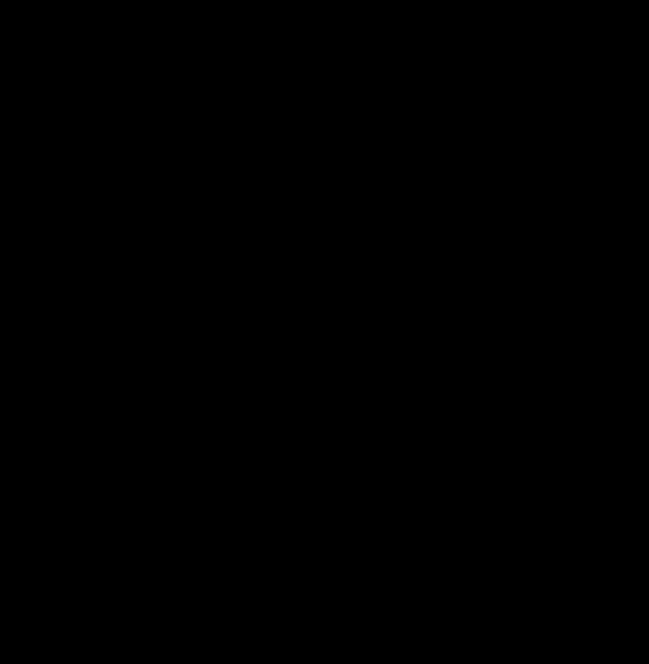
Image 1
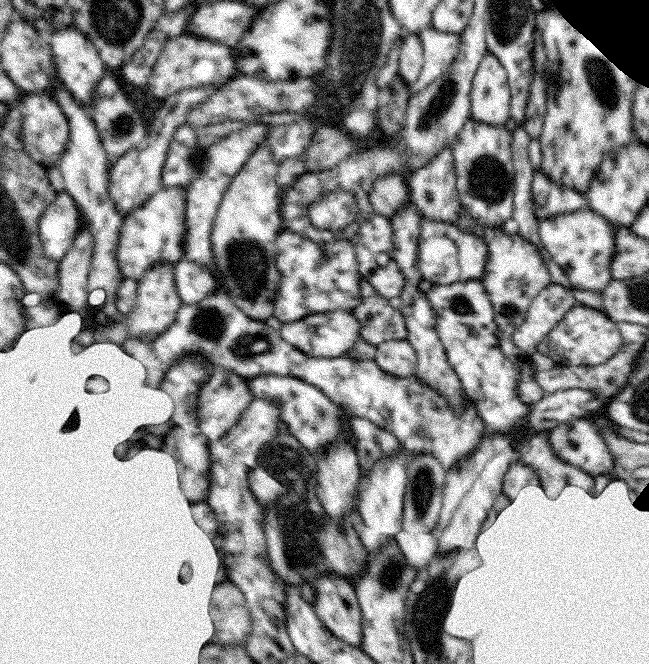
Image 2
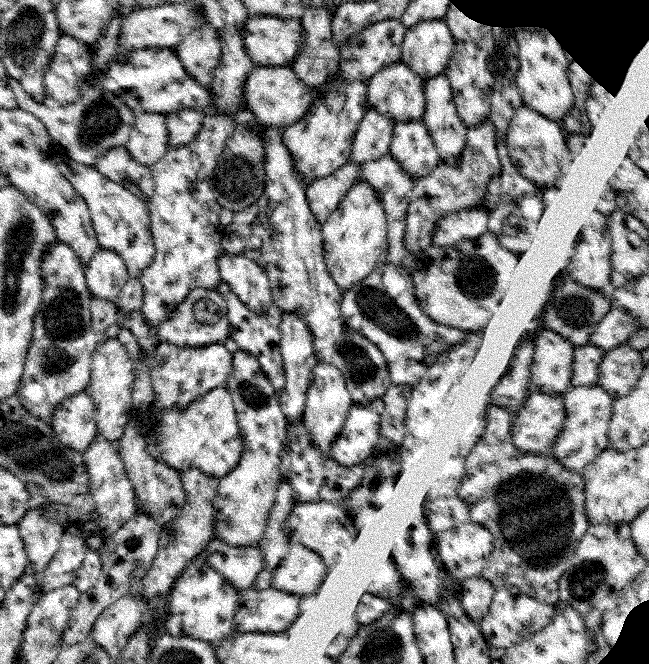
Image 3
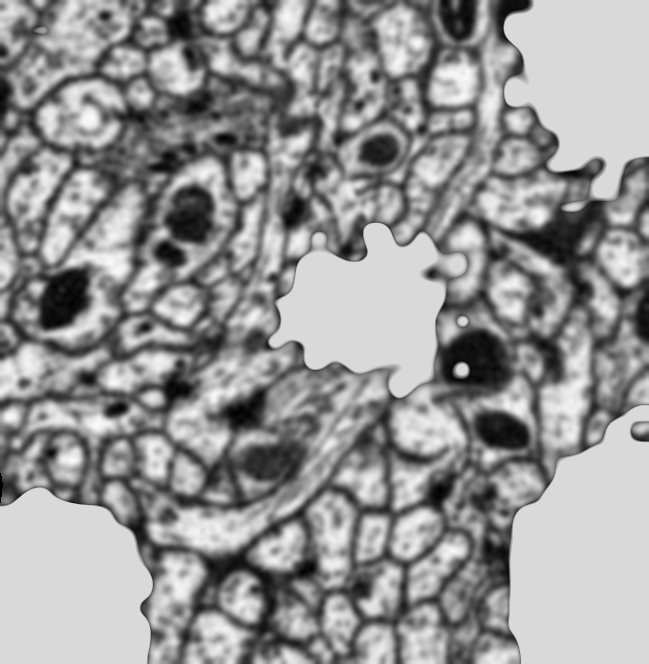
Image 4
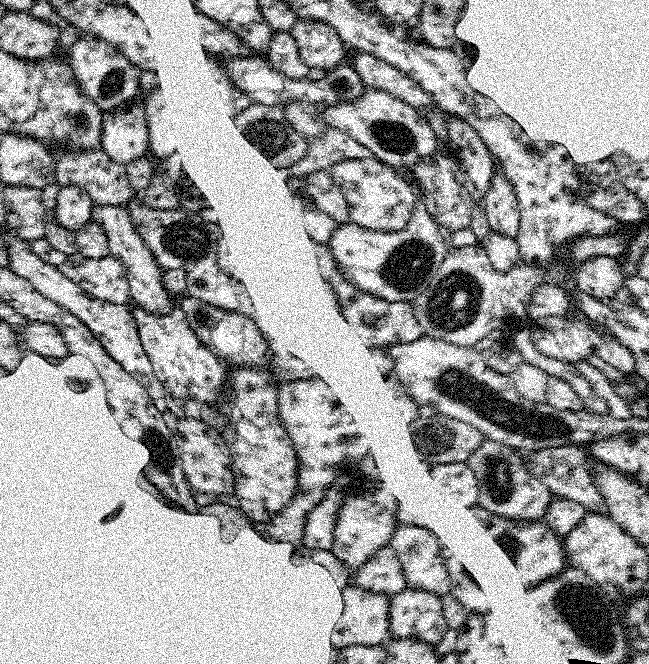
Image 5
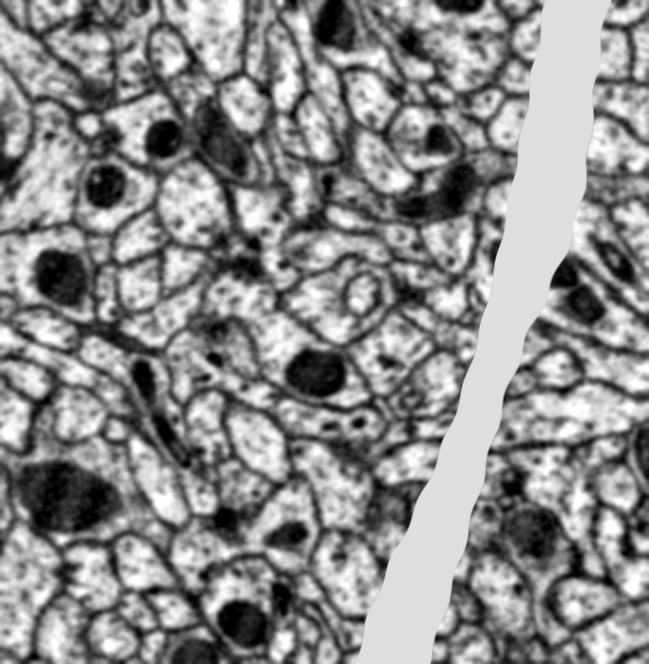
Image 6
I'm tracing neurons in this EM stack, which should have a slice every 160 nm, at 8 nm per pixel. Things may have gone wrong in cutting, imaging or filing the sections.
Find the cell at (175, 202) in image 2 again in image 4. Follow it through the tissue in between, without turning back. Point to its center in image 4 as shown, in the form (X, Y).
(509, 283)

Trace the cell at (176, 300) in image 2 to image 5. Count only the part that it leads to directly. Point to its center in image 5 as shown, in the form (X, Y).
(145, 278)

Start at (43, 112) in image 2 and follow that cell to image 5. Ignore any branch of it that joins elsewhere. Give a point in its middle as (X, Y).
(43, 339)

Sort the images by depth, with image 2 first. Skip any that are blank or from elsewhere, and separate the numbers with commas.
2, 6, 3, 4, 5

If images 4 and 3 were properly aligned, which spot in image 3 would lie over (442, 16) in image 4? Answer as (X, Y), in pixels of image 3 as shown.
(163, 655)

